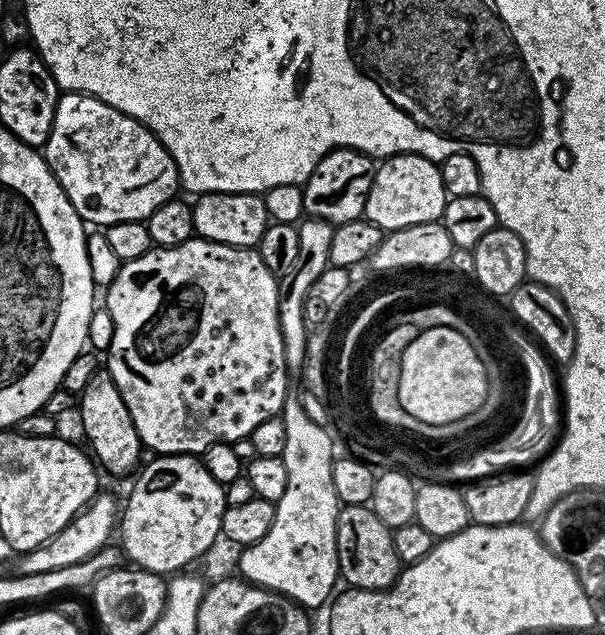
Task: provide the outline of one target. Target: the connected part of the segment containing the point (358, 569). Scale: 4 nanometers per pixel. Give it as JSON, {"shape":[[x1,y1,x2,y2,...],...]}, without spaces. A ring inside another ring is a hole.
{"shape":[[342,505,335,527,337,572,346,586,355,589,389,589,401,574,402,563,395,555,393,530,375,515,369,505]]}

